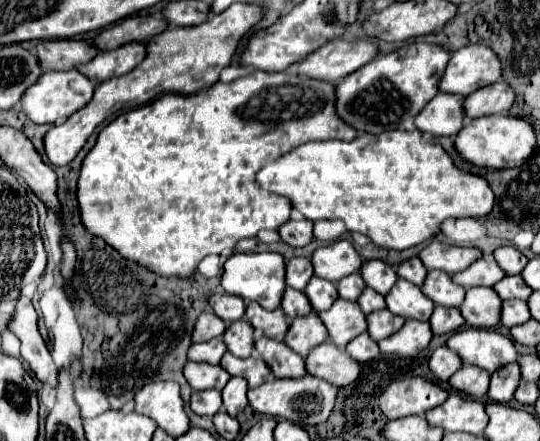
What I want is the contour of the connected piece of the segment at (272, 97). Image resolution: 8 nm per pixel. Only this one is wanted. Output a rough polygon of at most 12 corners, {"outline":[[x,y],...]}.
{"outline":[[252,72],[120,114],[90,234],[166,278],[278,230],[264,164],[354,140],[328,82]]}

